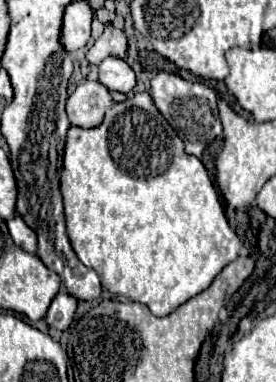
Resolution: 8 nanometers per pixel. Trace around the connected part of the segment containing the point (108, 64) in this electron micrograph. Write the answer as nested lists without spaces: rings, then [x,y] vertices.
[[[107,57],[99,65],[99,83],[103,83],[109,91],[131,93],[135,87],[133,69],[119,57]]]

